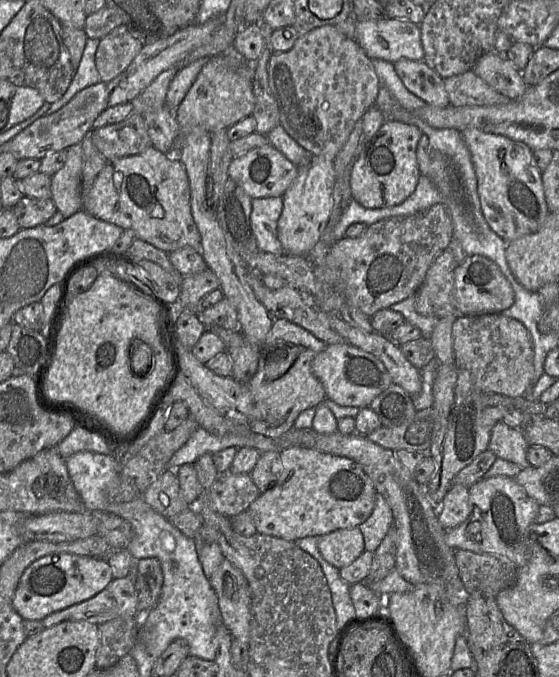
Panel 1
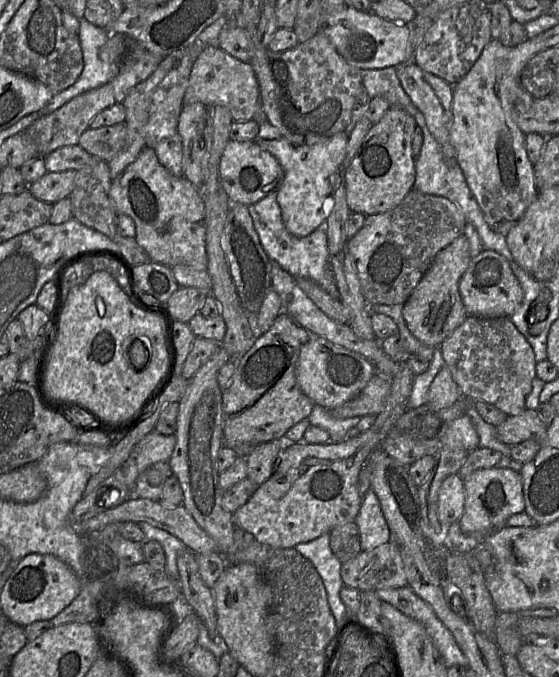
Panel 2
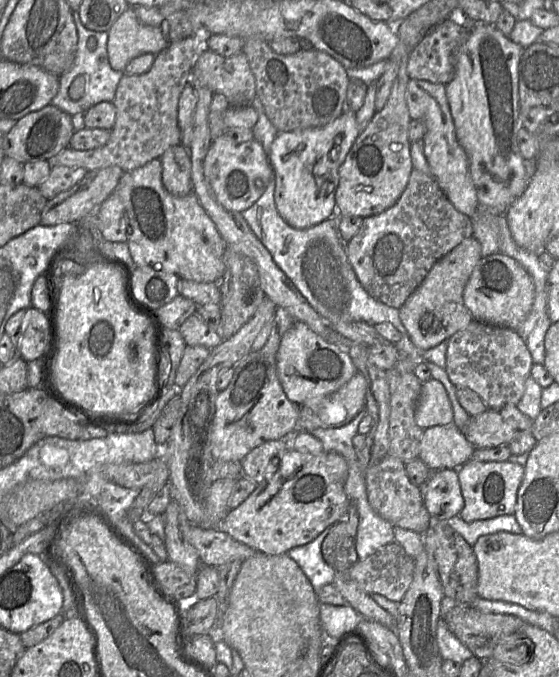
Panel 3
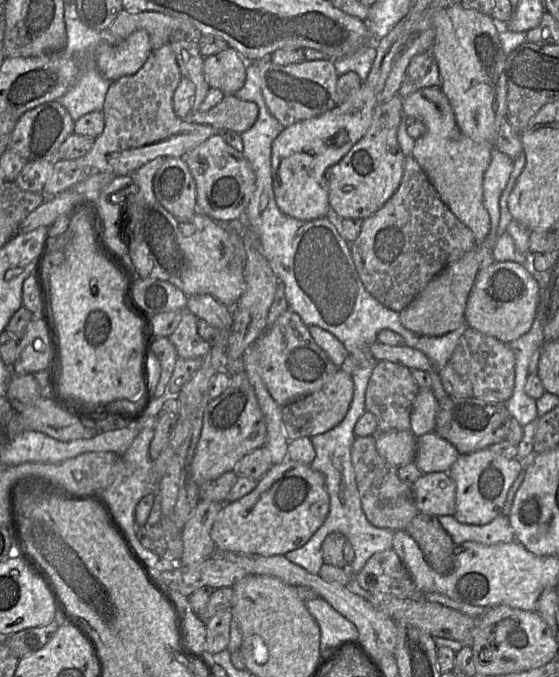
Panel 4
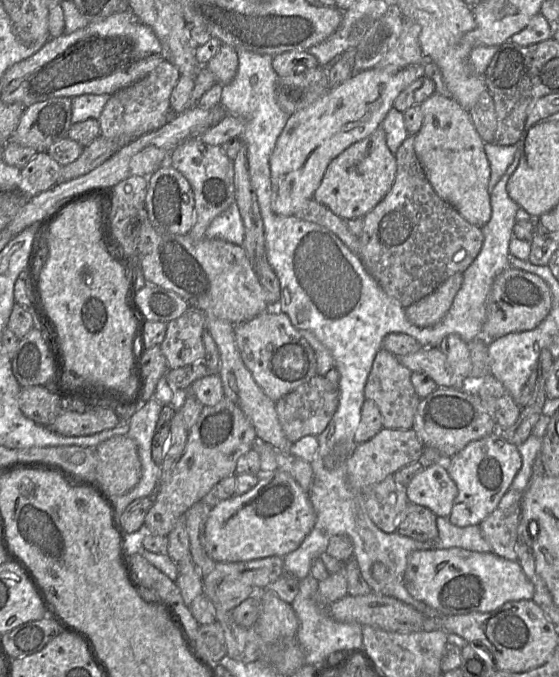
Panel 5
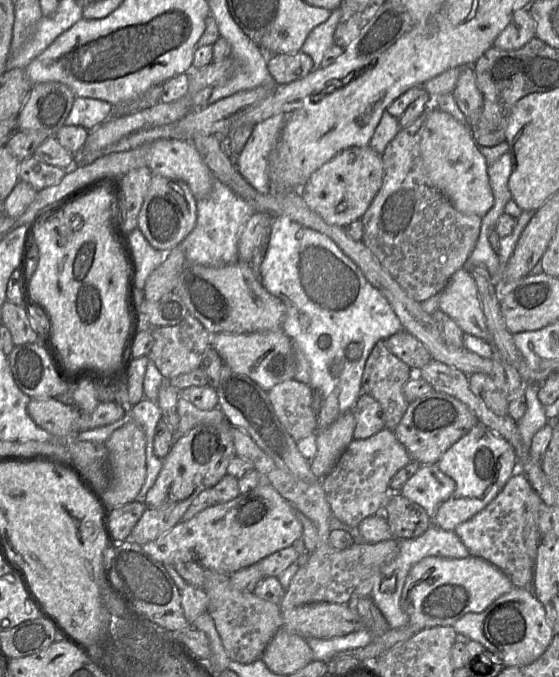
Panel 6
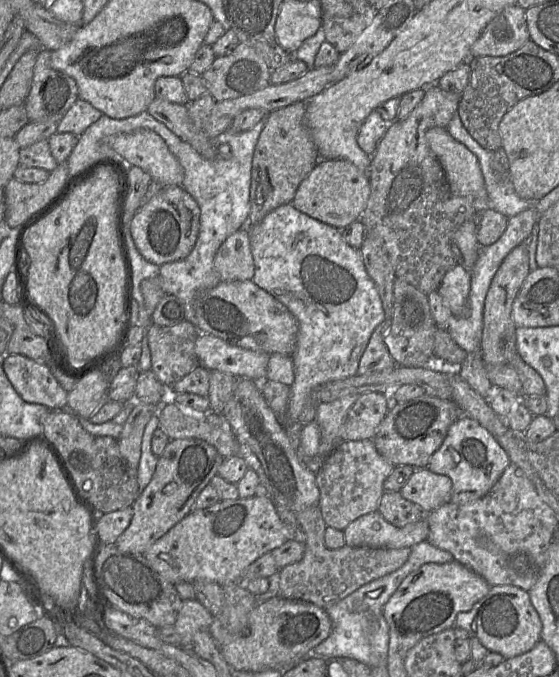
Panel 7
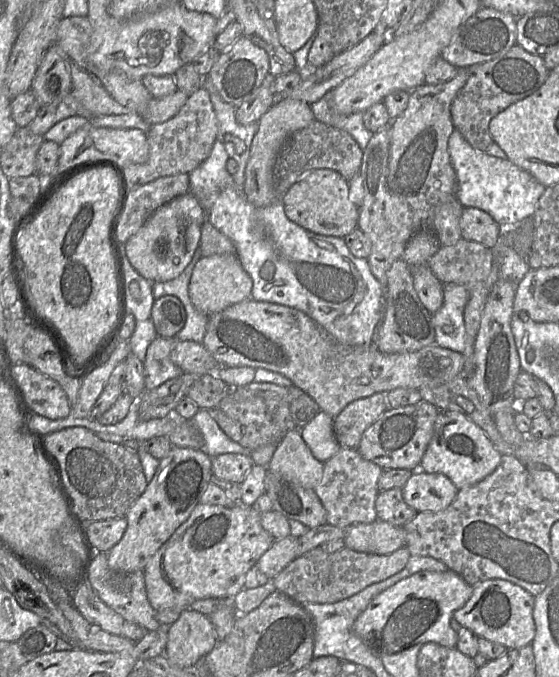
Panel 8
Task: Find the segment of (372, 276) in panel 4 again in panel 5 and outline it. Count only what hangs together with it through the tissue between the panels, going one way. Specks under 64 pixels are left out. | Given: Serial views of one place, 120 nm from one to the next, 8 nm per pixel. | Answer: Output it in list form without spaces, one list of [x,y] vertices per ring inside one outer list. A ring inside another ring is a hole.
[[[409,134],[394,153],[397,164],[394,183],[385,197],[362,218],[363,229],[359,236],[358,257],[366,271],[405,309],[431,294],[450,276],[467,269],[483,244],[482,228],[470,224],[435,193],[414,151],[414,140],[415,135]]]

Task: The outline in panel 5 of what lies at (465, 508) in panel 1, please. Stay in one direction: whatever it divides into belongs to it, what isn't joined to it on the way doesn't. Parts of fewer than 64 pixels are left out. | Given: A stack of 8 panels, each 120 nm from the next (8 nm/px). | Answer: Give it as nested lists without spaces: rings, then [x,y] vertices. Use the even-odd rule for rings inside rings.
[[[445,463],[424,466],[405,487],[411,503],[430,509],[436,516],[448,518],[458,489]]]

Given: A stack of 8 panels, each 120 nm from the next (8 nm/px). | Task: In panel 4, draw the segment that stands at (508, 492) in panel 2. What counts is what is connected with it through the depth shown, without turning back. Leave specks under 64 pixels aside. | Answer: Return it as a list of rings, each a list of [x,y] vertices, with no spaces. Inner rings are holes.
[[[485,448],[460,455],[448,470],[456,485],[455,519],[463,524],[485,525],[501,515],[508,491],[522,470],[518,459],[508,459]]]

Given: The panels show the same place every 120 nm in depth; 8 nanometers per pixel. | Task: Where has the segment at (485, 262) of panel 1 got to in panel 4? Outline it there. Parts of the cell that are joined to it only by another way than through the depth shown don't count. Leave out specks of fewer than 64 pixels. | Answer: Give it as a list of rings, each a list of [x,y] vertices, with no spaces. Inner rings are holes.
[[[496,262],[479,270],[465,309],[469,327],[510,343],[526,334],[534,322],[540,300],[540,287],[534,277],[516,262]]]

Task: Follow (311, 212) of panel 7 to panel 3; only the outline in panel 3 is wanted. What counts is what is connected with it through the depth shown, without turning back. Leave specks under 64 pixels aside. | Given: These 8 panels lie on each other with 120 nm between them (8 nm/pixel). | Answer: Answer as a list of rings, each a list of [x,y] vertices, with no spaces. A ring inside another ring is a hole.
[[[409,56],[402,57],[391,93],[381,111],[374,114],[361,131],[338,169],[336,189],[336,215],[362,218],[378,215],[392,207],[404,192],[413,169],[410,156],[409,124],[412,120],[406,104],[409,81]]]

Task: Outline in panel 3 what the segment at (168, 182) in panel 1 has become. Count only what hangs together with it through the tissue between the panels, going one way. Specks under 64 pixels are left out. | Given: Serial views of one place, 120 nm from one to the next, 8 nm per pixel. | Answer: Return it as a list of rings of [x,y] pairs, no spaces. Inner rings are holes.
[[[160,159],[124,172],[113,193],[120,197],[128,214],[132,227],[128,246],[136,267],[151,267],[196,282],[219,283],[225,272],[226,243],[193,191],[177,197],[166,190]]]

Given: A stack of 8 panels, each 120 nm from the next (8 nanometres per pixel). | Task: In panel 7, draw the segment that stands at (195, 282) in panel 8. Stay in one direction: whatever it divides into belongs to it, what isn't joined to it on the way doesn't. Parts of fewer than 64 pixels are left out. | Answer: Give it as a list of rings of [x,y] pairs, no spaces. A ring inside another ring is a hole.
[[[247,224],[222,243],[214,257],[214,268],[221,281],[246,281],[254,277]]]

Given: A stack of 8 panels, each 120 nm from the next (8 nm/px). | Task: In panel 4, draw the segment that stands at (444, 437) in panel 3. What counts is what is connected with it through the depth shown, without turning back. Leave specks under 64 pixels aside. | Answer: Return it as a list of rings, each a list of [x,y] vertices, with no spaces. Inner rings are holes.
[[[435,432],[417,439],[415,464],[423,475],[448,472],[459,456],[455,446]]]

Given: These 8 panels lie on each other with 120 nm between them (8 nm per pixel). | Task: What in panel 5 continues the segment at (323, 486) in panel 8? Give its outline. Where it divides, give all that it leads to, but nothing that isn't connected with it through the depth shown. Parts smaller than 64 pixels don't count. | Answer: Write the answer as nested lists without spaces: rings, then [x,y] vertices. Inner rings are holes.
[[[382,428],[370,440],[357,444],[355,449],[346,459],[347,480],[349,485],[361,494],[383,481],[389,475],[412,463],[421,460],[424,445],[411,428],[409,430]]]

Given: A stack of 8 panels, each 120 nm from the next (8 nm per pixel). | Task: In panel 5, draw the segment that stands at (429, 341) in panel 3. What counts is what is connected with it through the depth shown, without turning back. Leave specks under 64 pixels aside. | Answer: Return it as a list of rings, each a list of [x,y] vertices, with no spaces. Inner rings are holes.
[[[462,273],[450,276],[431,294],[405,309],[407,319],[418,327],[429,327],[440,322],[451,308],[462,282]]]

